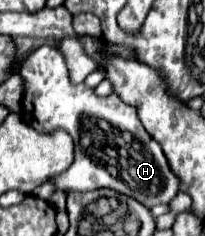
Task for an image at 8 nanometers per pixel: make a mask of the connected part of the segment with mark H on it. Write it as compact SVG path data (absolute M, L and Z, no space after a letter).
M40 46L28 56L28 66L20 74L26 82L24 112L26 124L40 134L66 130L74 140L74 164L50 182L58 190L100 190L112 188L132 196L146 208L168 204L178 192L178 178L168 168L160 144L144 130L136 110L124 104L116 94L96 96L84 84L70 84L64 56L54 46Z

